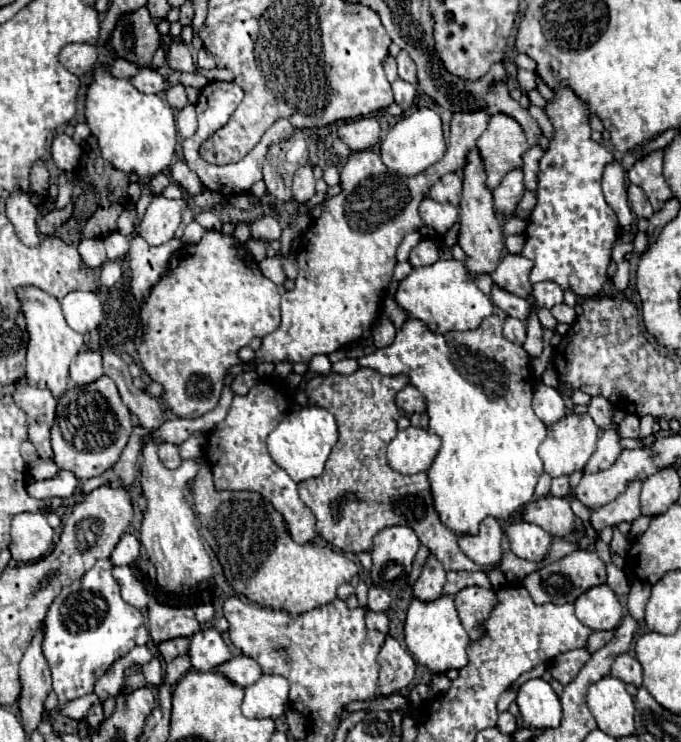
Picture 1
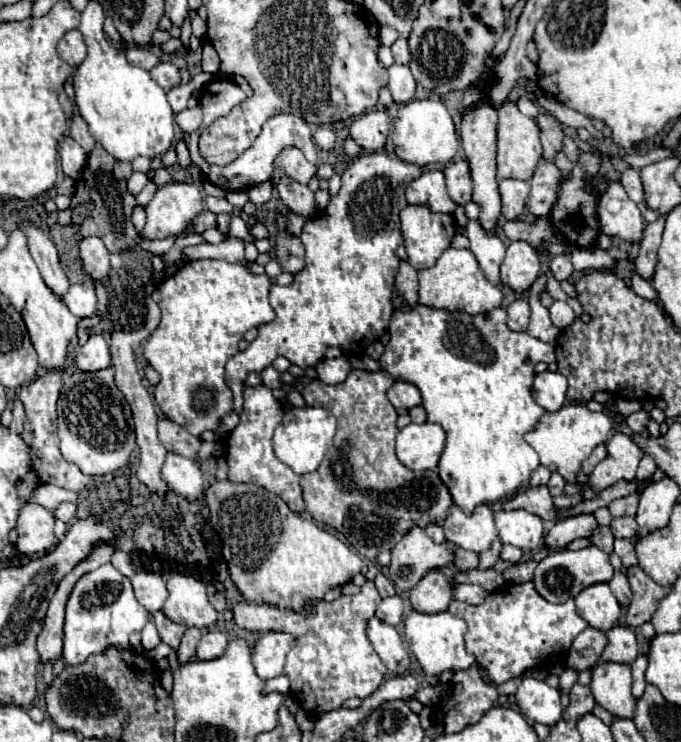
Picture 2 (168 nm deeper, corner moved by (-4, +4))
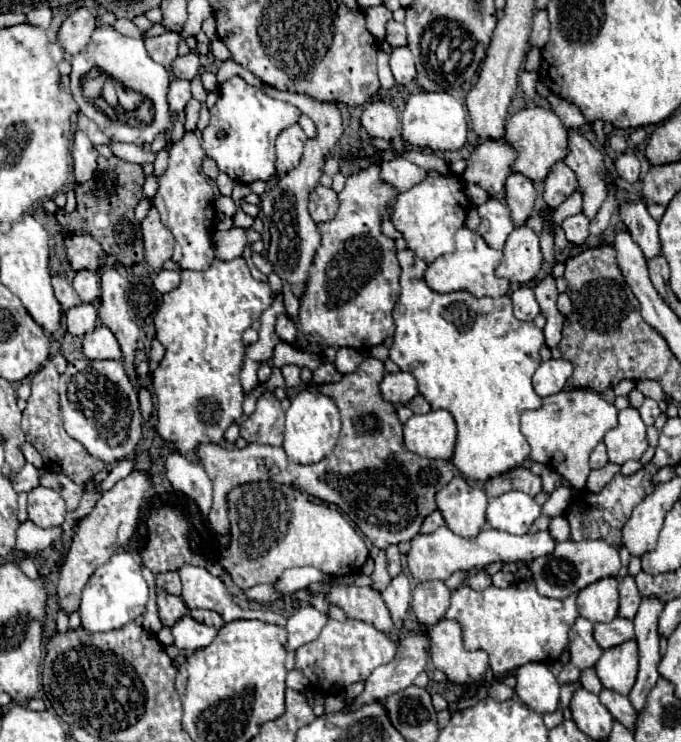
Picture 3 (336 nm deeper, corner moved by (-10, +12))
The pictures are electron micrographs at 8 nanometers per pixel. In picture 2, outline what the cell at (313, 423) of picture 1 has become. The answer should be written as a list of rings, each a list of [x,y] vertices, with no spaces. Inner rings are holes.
[[[312,406],[292,408],[284,414],[282,422],[278,424],[278,428],[274,432],[274,452],[296,474],[314,472],[320,466],[328,446],[332,444],[334,434],[336,434],[336,418],[330,410],[312,408]]]

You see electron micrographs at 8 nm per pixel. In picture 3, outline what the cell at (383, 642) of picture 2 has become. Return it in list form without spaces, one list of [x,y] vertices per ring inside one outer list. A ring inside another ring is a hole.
[[[320,584],[308,586],[312,592],[326,592],[330,598],[330,604],[340,606],[348,618],[356,618],[362,622],[372,624],[376,630],[384,632],[386,636],[392,634],[394,624],[390,618],[390,612],[382,600],[382,596],[372,588],[358,588],[358,586],[346,586],[346,584],[334,584],[328,590],[324,590]]]

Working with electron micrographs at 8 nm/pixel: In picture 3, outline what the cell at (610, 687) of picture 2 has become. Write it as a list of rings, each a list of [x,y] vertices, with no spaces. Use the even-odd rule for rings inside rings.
[[[628,640],[620,646],[604,650],[594,670],[604,688],[620,692],[622,696],[628,696],[638,674],[636,640]]]

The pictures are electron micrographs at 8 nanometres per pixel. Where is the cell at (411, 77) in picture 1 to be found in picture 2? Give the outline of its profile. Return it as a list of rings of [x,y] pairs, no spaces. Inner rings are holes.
[[[398,38],[394,44],[392,44],[392,56],[398,64],[404,64],[408,66],[410,64],[410,50],[406,48],[406,38]]]

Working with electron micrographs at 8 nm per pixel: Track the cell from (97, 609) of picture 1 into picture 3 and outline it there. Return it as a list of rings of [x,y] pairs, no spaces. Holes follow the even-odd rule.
[[[116,552],[104,566],[100,566],[88,580],[82,590],[80,618],[82,628],[90,634],[110,632],[124,628],[128,622],[134,622],[144,614],[148,602],[148,584],[140,574],[140,564],[128,552]]]

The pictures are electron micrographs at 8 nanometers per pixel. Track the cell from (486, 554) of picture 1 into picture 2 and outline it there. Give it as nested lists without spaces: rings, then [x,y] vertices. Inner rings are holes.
[[[452,504],[442,528],[448,542],[472,552],[486,550],[498,536],[492,510],[486,504],[476,506],[470,516]]]

